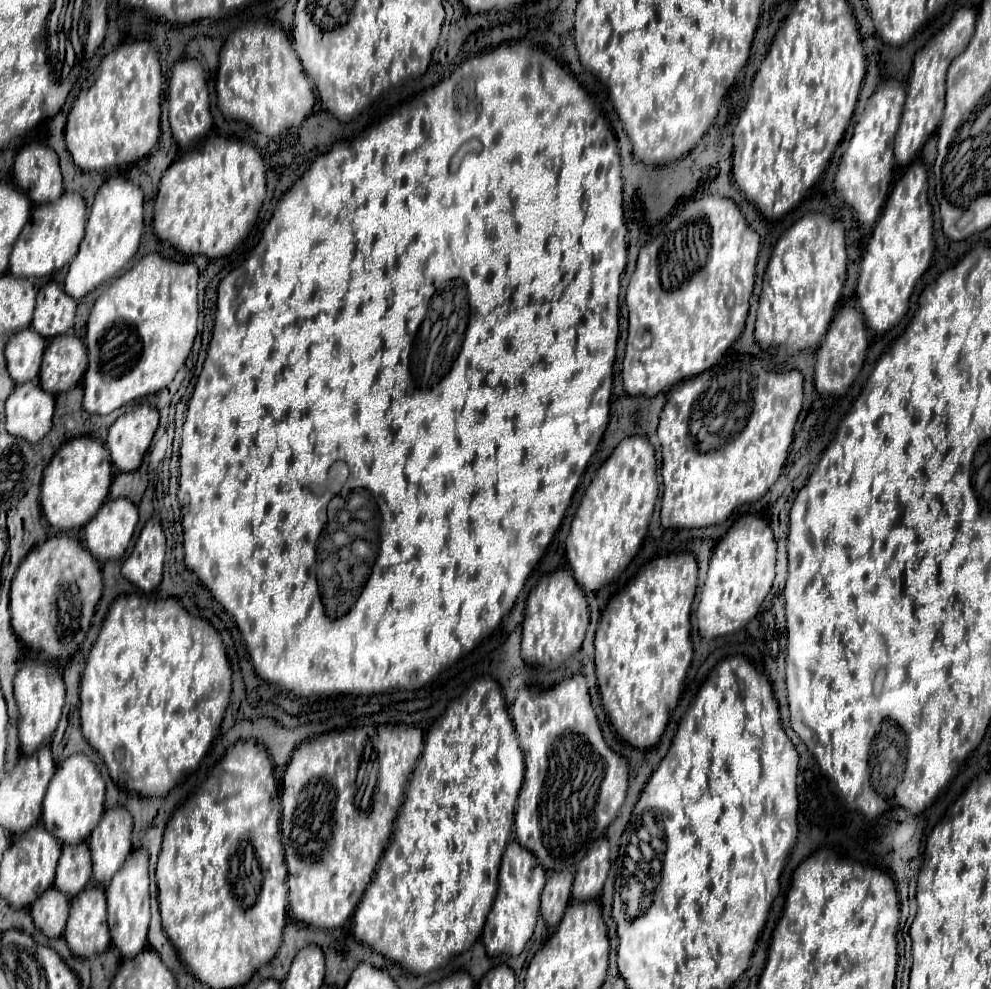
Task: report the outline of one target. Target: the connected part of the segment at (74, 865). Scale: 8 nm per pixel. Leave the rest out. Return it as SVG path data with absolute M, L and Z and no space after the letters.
M63 845L61 851L61 861L57 865L57 877L55 877L55 887L63 891L67 897L75 897L87 881L91 879L89 873L89 845Z

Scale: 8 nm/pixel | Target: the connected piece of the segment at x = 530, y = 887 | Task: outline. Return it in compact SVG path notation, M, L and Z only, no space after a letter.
M509 841L505 847L501 869L499 869L499 889L495 895L495 903L487 915L483 927L483 943L489 955L519 955L527 941L533 935L535 921L539 917L539 897L545 885L545 869L529 849L517 845L517 841Z

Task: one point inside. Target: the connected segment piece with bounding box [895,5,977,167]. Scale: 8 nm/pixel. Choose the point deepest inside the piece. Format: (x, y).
(926, 95)

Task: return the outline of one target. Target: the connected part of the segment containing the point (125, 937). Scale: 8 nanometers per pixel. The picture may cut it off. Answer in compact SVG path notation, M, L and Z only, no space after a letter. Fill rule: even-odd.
M135 849L129 855L129 861L113 875L107 895L107 909L109 909L109 929L113 937L113 945L119 949L123 957L137 955L147 943L147 929L149 929L149 853L145 849Z

